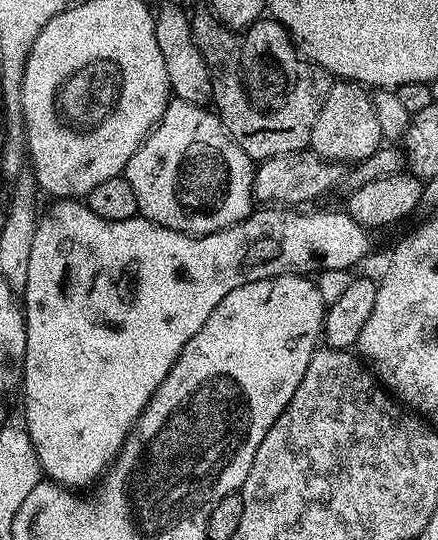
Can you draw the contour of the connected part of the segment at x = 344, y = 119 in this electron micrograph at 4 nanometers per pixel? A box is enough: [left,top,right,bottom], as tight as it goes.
[309,81,382,164]

